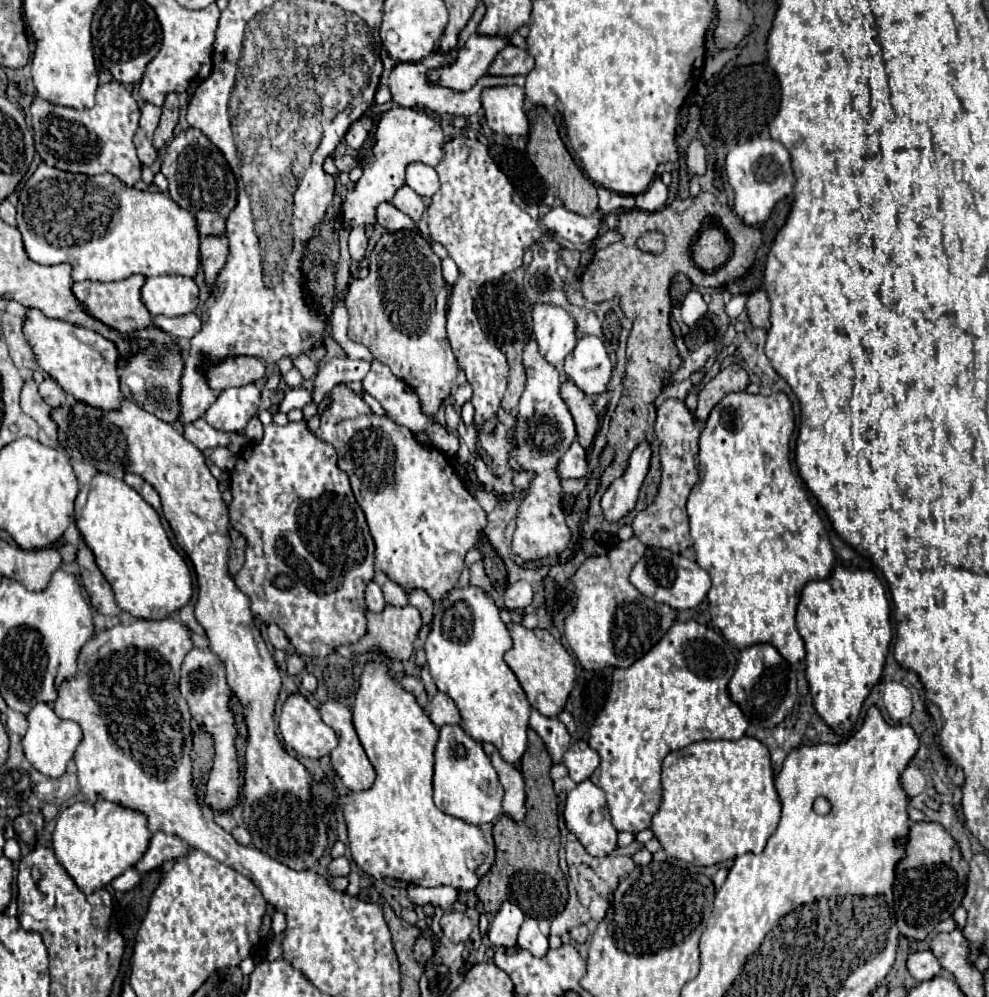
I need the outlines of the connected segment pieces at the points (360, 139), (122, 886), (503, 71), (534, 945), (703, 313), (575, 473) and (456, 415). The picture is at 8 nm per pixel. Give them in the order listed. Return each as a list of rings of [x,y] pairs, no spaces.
[[[355,121],[355,123],[351,125],[351,129],[347,131],[347,135],[345,135],[347,147],[351,147],[351,149],[361,149],[361,145],[365,143],[365,139],[367,139],[367,131],[365,131],[365,127],[363,127],[363,121]]]
[[[127,869],[127,871],[123,871],[119,877],[115,877],[111,885],[113,885],[115,891],[129,891],[129,889],[133,889],[139,881],[141,881],[141,875],[139,875],[135,869]]]
[[[511,43],[495,57],[493,65],[487,73],[491,75],[527,75],[535,67],[535,59],[519,47],[513,47]]]
[[[525,919],[525,923],[521,925],[519,931],[519,947],[527,949],[531,955],[535,957],[543,957],[549,951],[549,943],[547,937],[539,931],[539,925],[535,919]]]
[[[691,289],[691,291],[685,295],[685,299],[683,299],[683,303],[681,303],[681,317],[683,317],[683,321],[685,321],[691,329],[695,329],[697,323],[699,323],[703,317],[707,317],[707,303],[703,301],[703,295],[701,295],[699,291]]]
[[[573,441],[569,451],[561,457],[561,463],[557,463],[557,473],[563,479],[581,479],[587,473],[587,461],[585,461],[585,449],[579,441]]]
[[[453,403],[445,405],[445,417],[447,417],[447,429],[449,431],[457,429],[457,423],[461,421],[461,413],[459,413],[459,409]]]

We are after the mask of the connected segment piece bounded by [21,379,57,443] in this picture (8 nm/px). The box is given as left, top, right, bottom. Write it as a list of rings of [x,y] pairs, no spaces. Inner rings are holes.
[[[33,379],[25,381],[25,387],[21,391],[21,407],[29,417],[33,417],[43,427],[47,437],[57,443],[57,423],[53,423],[53,419],[49,417],[51,407],[47,403],[43,403],[43,399],[39,397],[37,385]]]

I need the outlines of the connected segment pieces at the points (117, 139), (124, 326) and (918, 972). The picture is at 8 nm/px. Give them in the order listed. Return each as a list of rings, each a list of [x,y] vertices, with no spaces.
[[[117,81],[99,85],[97,103],[91,109],[77,111],[35,97],[31,103],[35,149],[43,163],[69,173],[113,173],[125,185],[135,185],[141,177],[141,161],[135,153],[133,135],[139,127],[139,107],[133,95]]]
[[[131,275],[123,281],[111,281],[111,283],[81,281],[81,283],[73,283],[73,293],[77,299],[81,299],[87,313],[91,313],[95,319],[99,319],[105,325],[129,335],[131,331],[145,329],[151,325],[151,313],[147,311],[147,307],[141,301],[143,283],[145,283],[143,275]]]
[[[915,951],[909,955],[907,961],[907,969],[911,971],[911,975],[917,981],[925,981],[925,979],[933,979],[941,973],[941,965],[937,961],[937,957],[931,951]]]

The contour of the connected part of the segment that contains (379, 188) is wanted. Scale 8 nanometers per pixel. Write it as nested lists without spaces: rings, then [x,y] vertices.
[[[393,107],[387,113],[383,113],[377,135],[375,135],[375,147],[371,155],[365,161],[363,175],[355,183],[353,191],[347,193],[345,203],[341,207],[343,213],[343,225],[375,225],[375,209],[383,201],[391,201],[395,191],[405,185],[405,169],[409,163],[427,163],[435,167],[443,159],[443,143],[445,137],[441,133],[441,125],[431,119],[427,113],[421,113],[411,107]]]

